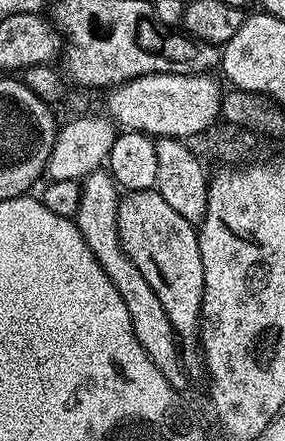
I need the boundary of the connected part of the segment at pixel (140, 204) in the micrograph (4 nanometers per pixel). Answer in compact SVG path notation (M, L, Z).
M152 189L128 191L120 198L117 225L128 257L141 269L141 277L149 281L149 289L157 293L161 305L165 305L165 313L169 313L169 321L183 346L184 368L191 373L198 367L200 370L200 356L191 348L200 346L203 317L203 266L196 224L185 221L185 217L161 197L158 189Z

